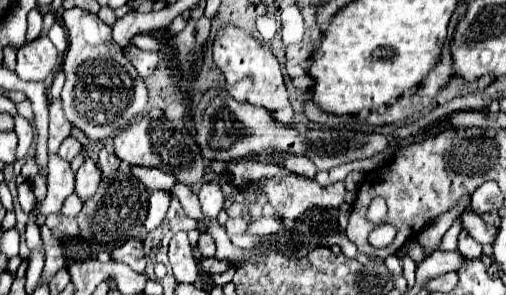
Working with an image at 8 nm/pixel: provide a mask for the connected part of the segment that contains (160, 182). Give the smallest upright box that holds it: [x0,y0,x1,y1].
[130,166,176,190]

